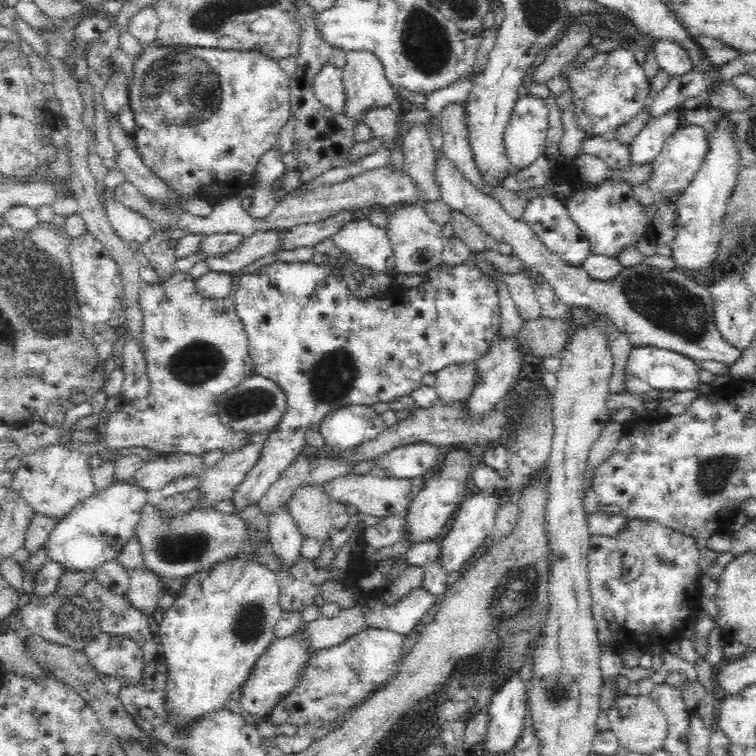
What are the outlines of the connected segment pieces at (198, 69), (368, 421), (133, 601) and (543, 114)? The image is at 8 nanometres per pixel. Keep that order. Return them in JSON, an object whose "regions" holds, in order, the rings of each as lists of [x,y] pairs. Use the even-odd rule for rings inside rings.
{"regions":[[[[154,43],[146,45],[141,54],[132,58],[133,61],[133,83],[129,88],[130,103],[136,118],[136,128],[131,133],[131,139],[135,141],[136,152],[140,155],[142,163],[158,175],[166,185],[170,185],[179,196],[192,196],[192,194],[202,194],[204,197],[215,202],[221,197],[236,197],[255,178],[260,156],[268,153],[279,140],[283,125],[288,122],[291,116],[289,78],[282,70],[278,60],[266,56],[262,51],[254,49],[252,51],[203,49],[189,46],[169,46],[154,47]]],[[[350,405],[328,412],[317,428],[326,448],[348,451],[374,440],[387,425],[372,405]]],[[[146,566],[134,568],[129,573],[129,604],[146,616],[152,616],[158,607],[161,579]]],[[[524,95],[515,101],[503,144],[509,163],[516,169],[528,168],[545,154],[552,116],[541,98]]]]}

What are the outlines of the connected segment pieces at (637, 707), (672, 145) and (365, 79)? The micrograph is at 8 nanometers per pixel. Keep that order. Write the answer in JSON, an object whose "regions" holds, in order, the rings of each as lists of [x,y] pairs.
{"regions":[[[[622,694],[606,712],[610,721],[609,730],[616,734],[619,745],[627,748],[628,752],[651,755],[663,748],[668,735],[668,722],[663,710],[650,696]]],[[[695,125],[679,128],[670,138],[665,141],[662,151],[658,153],[656,159],[651,164],[650,178],[644,182],[653,194],[667,194],[670,198],[672,194],[682,192],[694,179],[704,161],[704,154],[708,151],[708,138],[706,127]]],[[[348,50],[347,61],[342,69],[342,80],[346,91],[346,110],[344,116],[354,119],[356,124],[363,123],[361,115],[364,109],[373,107],[391,107],[396,103],[397,91],[386,76],[382,61],[369,50]]]]}

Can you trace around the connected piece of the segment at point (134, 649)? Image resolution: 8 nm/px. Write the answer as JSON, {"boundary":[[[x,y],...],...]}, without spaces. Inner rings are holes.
{"boundary":[[[102,631],[83,652],[98,676],[114,676],[124,686],[138,684],[142,680],[146,667],[144,651],[127,636]]]}

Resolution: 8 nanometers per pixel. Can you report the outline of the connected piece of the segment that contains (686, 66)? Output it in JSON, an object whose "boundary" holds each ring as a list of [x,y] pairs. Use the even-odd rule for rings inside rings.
{"boundary":[[[658,38],[652,44],[659,68],[671,76],[686,74],[693,68],[689,50],[669,38]]]}

